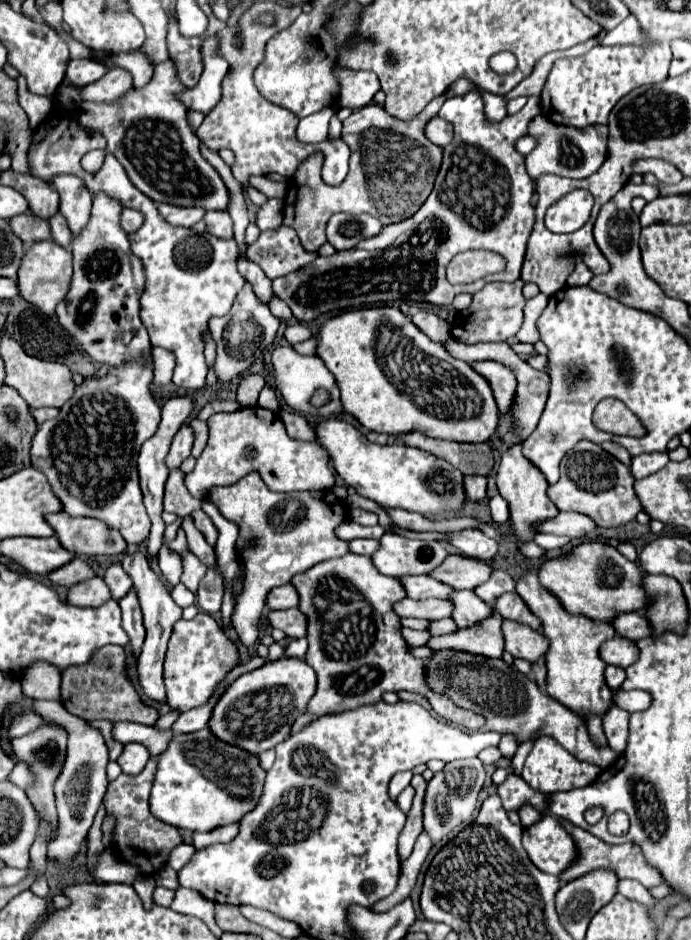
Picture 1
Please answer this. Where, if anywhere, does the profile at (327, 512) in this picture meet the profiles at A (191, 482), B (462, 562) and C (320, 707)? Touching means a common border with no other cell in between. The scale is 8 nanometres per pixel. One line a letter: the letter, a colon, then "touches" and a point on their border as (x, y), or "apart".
A: touches (266, 485)
B: apart
C: touches (317, 563)

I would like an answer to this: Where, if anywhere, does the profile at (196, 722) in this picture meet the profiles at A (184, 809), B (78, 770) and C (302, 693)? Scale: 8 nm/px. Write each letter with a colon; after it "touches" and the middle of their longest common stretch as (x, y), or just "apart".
A: touches (191, 731)
B: apart
C: touches (211, 712)

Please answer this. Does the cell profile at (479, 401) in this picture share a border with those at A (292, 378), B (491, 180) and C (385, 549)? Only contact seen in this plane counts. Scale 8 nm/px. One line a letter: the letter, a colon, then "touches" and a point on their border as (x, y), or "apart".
A: touches (335, 378)
B: touches (360, 308)
C: apart

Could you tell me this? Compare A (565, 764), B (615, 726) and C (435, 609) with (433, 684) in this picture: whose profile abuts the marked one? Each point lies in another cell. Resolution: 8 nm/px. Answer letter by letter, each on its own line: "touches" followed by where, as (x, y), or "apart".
A: touches (570, 752)
B: touches (613, 751)
C: apart

